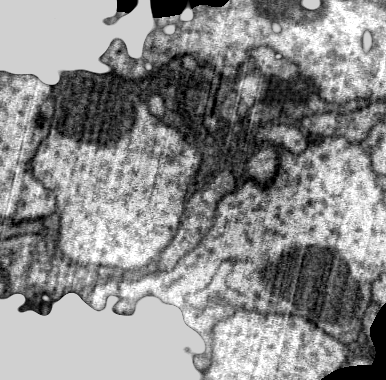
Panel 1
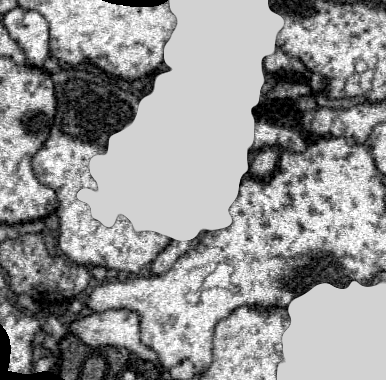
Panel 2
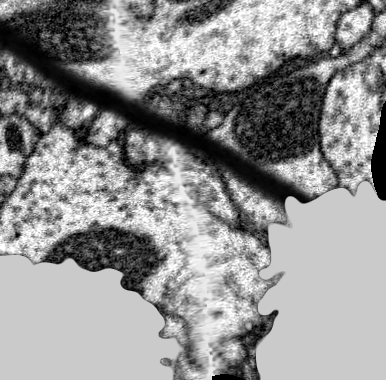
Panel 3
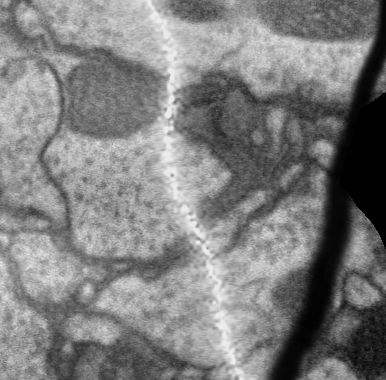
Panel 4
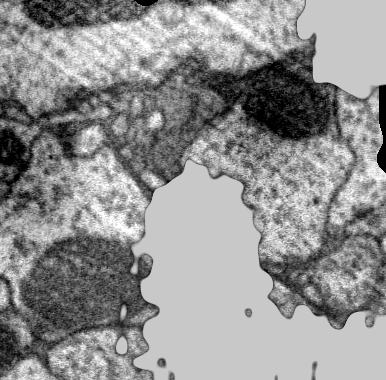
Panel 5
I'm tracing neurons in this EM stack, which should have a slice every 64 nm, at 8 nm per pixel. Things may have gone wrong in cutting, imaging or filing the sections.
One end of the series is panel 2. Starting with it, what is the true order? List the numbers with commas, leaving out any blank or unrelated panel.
2, 1, 3, 4, 5

